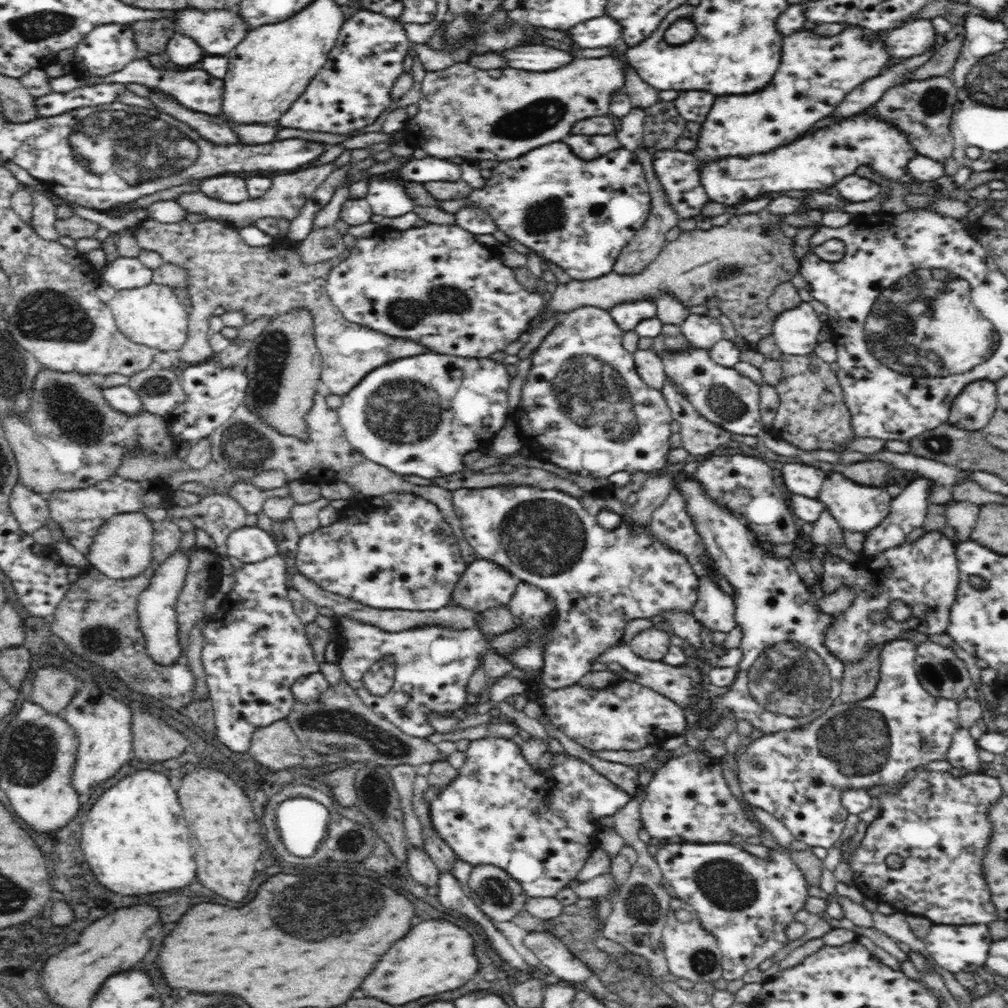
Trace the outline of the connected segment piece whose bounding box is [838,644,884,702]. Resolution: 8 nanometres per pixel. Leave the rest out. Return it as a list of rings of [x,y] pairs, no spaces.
[[[884,644],[870,649],[870,652],[856,664],[845,664],[844,678],[841,680],[840,702],[858,702],[874,694],[880,680],[881,651]]]

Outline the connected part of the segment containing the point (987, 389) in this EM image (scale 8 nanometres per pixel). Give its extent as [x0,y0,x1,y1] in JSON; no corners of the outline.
[947,380,997,431]

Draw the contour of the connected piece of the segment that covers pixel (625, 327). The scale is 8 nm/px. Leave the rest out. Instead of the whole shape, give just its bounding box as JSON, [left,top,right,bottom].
[608,299,656,331]

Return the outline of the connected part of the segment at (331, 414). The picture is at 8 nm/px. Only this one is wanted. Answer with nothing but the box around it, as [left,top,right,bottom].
[208,393,478,566]

